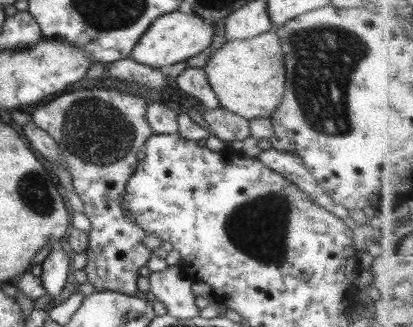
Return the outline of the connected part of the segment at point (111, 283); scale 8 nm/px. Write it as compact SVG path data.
M73 88L51 102L39 106L30 114L31 121L43 132L46 132L58 144L65 167L72 178L75 193L83 203L83 212L91 229L88 234L88 245L84 250L87 264L82 268L87 276L87 282L93 285L95 291L113 291L135 296L137 288L135 280L139 276L137 270L145 266L152 251L143 246L144 230L130 217L130 214L120 205L120 195L124 193L126 182L135 171L138 164L136 154L141 150L145 139L152 135L152 130L144 119L147 100L137 96L129 96L113 90L92 90Z

